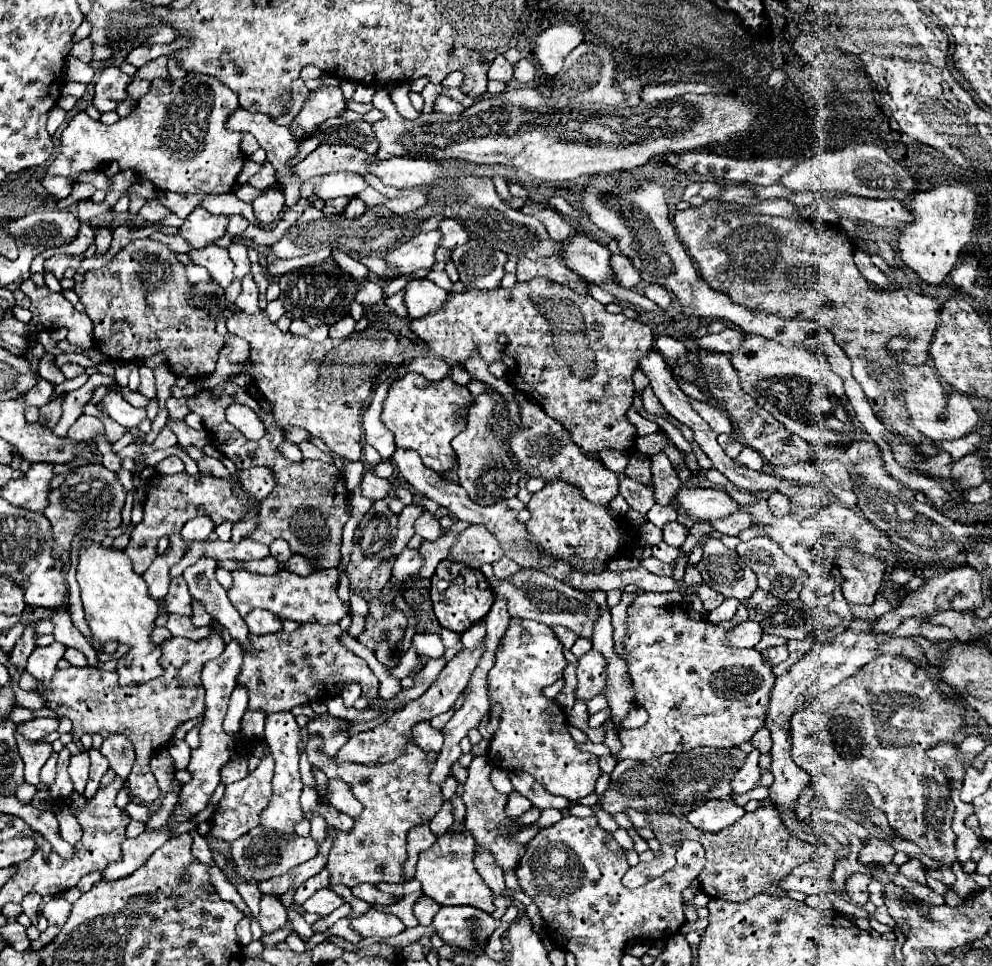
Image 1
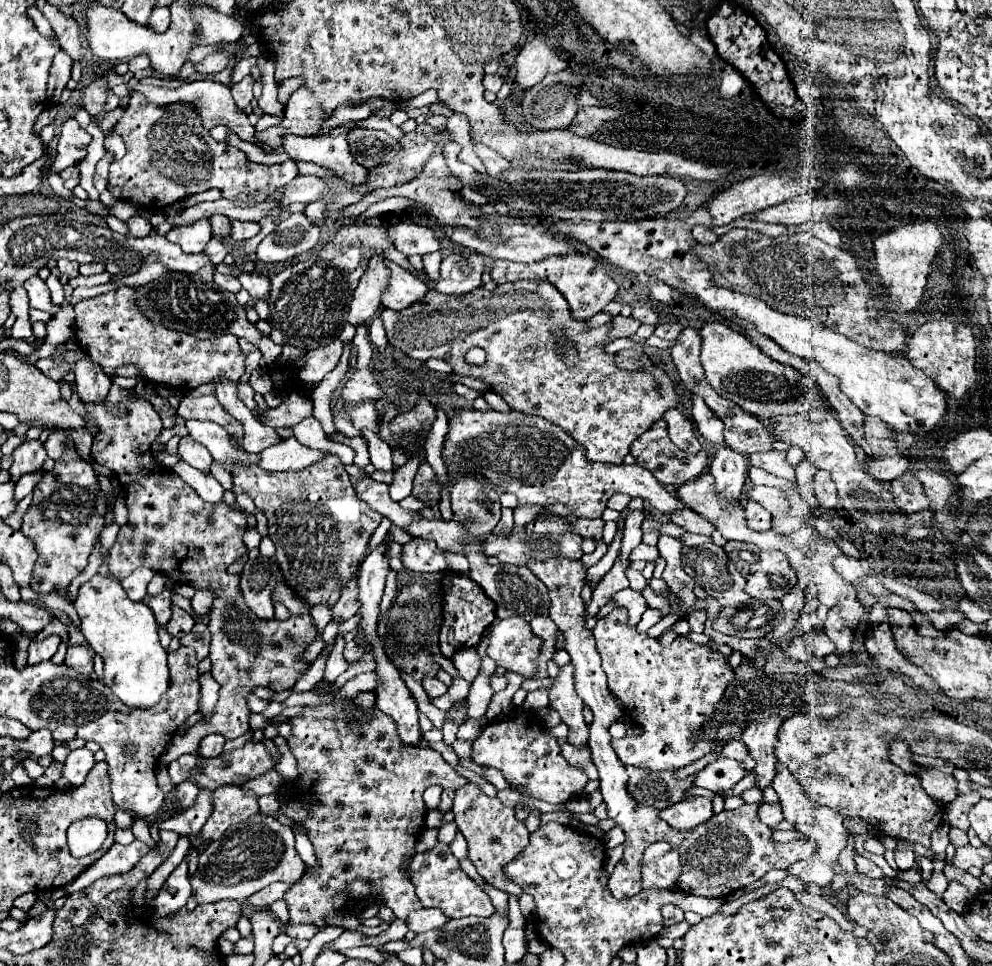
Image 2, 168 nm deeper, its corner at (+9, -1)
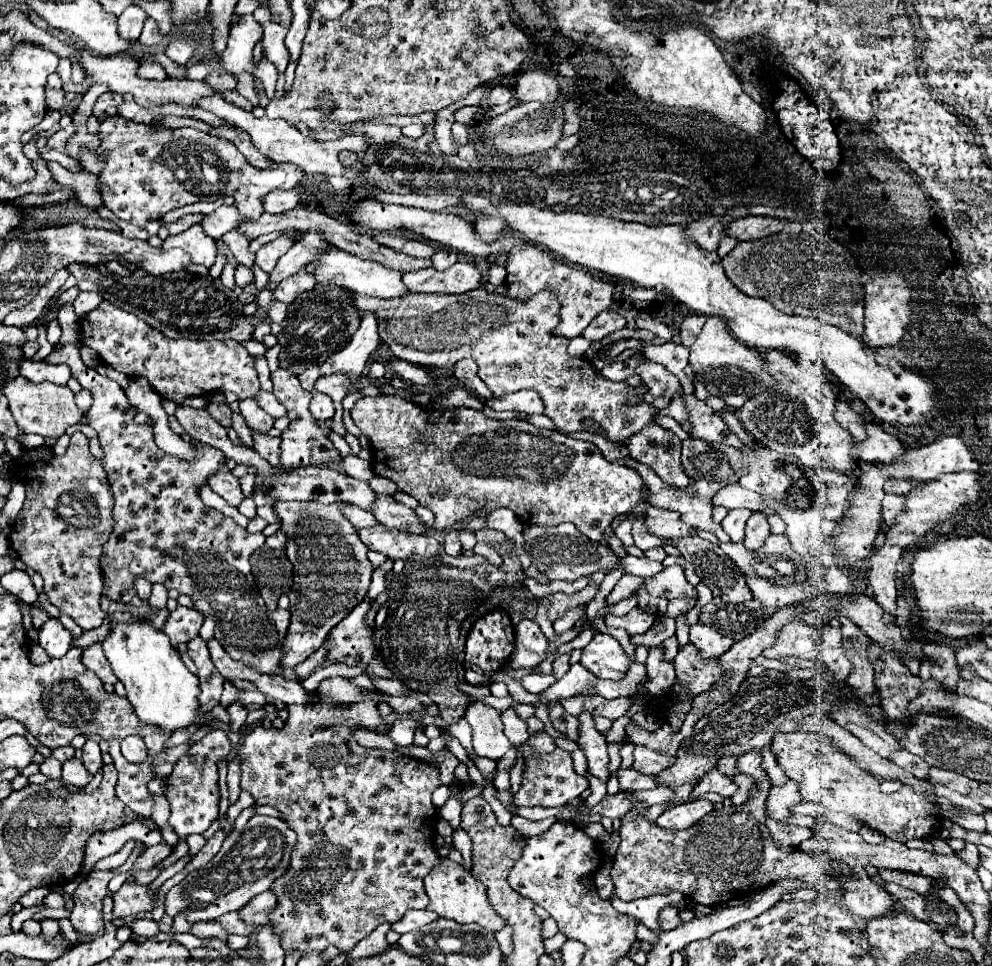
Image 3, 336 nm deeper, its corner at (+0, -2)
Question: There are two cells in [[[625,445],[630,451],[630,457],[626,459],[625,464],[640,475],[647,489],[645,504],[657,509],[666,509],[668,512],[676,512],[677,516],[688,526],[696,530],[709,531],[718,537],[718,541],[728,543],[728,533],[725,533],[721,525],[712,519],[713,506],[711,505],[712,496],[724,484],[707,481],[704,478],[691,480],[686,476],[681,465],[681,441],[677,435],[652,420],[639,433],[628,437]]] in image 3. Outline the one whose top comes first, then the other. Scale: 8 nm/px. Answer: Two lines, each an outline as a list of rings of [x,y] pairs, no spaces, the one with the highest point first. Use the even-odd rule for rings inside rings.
[[[652,420],[625,442],[632,459],[644,463],[664,484],[684,489],[690,480],[681,465],[681,441]]]
[[[628,457],[625,462],[628,468],[634,469],[635,472],[640,475],[641,481],[644,482],[645,489],[647,489],[645,504],[657,509],[666,509],[668,512],[676,512],[677,516],[679,516],[685,524],[688,524],[688,526],[696,530],[709,531],[709,533],[718,537],[718,541],[728,543],[728,533],[725,533],[721,525],[712,519],[713,506],[711,505],[712,496],[716,494],[724,484],[707,481],[703,478],[690,480],[689,485],[684,487],[684,489],[677,489],[671,485],[664,484],[664,481],[661,481],[660,477],[657,477],[656,473],[644,463],[640,463],[640,461],[632,459],[632,457]]]

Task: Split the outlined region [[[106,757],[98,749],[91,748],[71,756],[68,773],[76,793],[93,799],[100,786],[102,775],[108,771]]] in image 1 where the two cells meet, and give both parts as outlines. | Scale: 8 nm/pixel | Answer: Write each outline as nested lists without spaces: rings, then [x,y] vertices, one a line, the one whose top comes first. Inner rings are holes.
[[[91,748],[89,754],[91,760],[89,779],[81,795],[84,795],[86,799],[93,799],[100,786],[102,775],[108,771],[109,764],[106,757],[98,749]]]
[[[85,750],[78,753],[78,755],[71,756],[68,773],[70,780],[72,780],[74,791],[78,794],[84,792],[84,787],[88,783],[90,766],[89,751]]]

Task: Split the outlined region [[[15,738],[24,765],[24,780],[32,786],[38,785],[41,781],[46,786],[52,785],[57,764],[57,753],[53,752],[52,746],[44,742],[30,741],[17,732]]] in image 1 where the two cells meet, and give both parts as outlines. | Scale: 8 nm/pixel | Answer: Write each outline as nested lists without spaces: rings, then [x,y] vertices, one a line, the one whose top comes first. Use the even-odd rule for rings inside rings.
[[[15,732],[18,752],[23,762],[23,776],[27,783],[36,786],[41,782],[40,772],[44,763],[52,755],[52,746],[44,742],[34,742]]]
[[[52,752],[48,761],[44,763],[42,766],[40,777],[42,783],[46,784],[46,786],[52,785],[55,779],[55,767],[57,764],[57,753]]]

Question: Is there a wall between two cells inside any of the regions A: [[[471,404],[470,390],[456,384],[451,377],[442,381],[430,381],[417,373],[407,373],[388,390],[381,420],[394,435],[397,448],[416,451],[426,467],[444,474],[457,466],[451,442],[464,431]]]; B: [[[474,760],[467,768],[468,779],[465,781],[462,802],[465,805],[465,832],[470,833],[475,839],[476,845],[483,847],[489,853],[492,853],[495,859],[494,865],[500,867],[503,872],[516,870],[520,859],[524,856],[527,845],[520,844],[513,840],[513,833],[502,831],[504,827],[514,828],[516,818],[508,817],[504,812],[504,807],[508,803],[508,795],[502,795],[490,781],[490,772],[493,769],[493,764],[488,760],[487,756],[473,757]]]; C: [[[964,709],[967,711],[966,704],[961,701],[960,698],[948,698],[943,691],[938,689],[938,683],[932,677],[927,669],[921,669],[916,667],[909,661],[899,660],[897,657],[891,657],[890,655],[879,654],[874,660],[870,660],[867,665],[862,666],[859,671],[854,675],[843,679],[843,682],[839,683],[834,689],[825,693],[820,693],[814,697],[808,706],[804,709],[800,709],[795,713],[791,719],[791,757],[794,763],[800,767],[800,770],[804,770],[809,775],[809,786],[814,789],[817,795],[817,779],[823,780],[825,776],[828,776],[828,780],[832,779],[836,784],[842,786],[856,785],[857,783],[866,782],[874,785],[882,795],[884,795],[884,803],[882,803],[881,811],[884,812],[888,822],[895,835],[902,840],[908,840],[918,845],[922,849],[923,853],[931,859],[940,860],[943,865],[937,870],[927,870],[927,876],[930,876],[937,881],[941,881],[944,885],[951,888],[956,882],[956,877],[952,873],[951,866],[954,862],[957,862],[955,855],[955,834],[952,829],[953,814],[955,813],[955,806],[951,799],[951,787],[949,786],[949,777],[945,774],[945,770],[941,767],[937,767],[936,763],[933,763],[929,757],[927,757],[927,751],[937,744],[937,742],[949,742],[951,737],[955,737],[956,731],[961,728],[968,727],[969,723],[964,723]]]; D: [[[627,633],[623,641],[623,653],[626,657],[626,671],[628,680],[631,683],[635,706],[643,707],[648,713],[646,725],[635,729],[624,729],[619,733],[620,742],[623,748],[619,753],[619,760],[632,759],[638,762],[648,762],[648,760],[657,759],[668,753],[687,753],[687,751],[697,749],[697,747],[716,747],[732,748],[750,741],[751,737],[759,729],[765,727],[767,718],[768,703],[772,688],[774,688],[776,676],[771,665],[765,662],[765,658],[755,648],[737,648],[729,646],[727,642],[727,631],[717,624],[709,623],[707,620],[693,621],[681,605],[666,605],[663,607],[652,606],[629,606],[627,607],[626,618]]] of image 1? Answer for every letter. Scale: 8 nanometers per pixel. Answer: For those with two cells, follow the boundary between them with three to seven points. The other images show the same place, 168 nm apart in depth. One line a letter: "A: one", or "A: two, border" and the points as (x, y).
A: one
B: one
C: one
D: one

